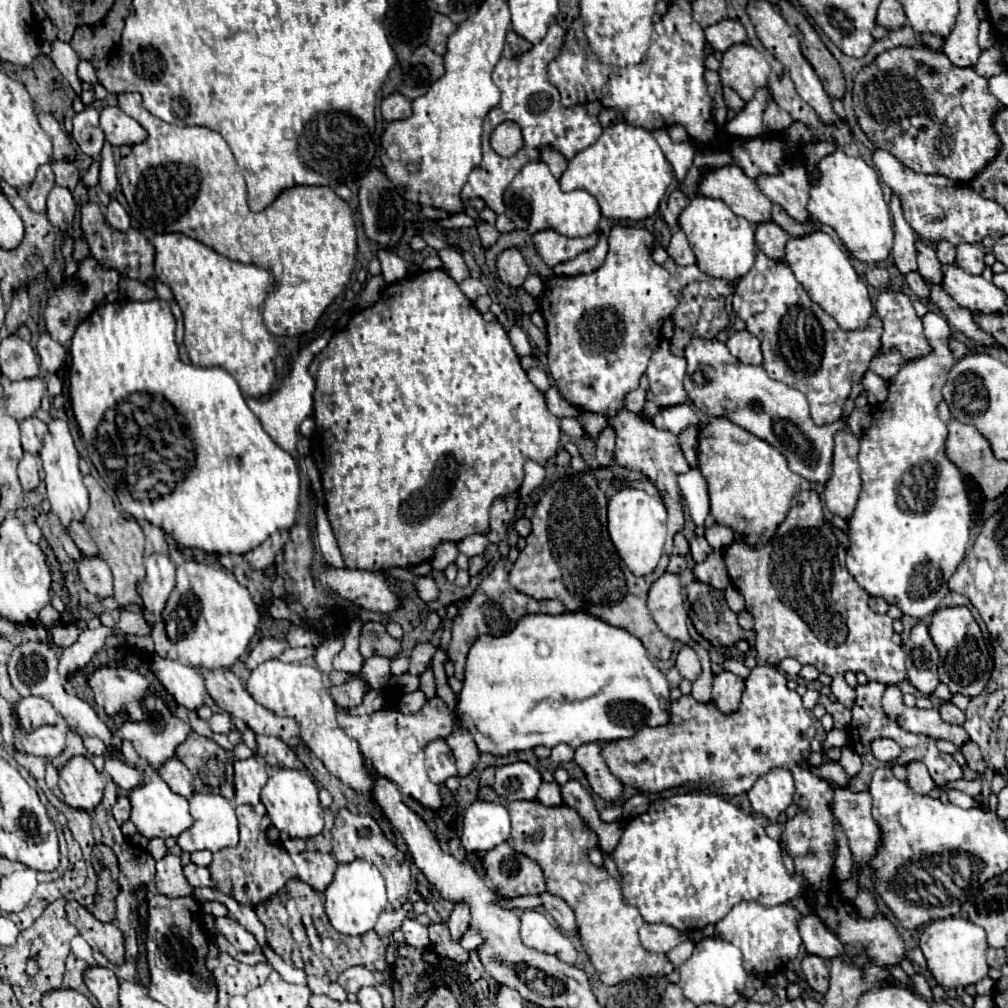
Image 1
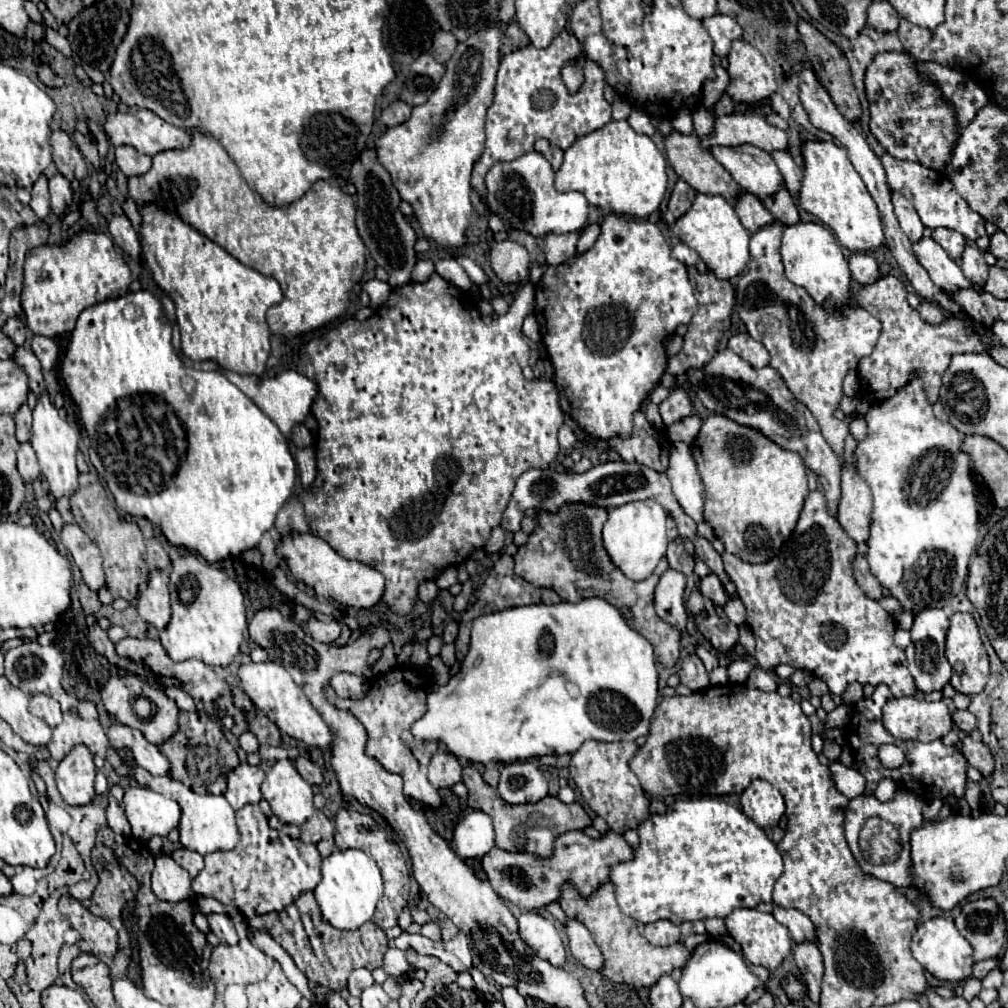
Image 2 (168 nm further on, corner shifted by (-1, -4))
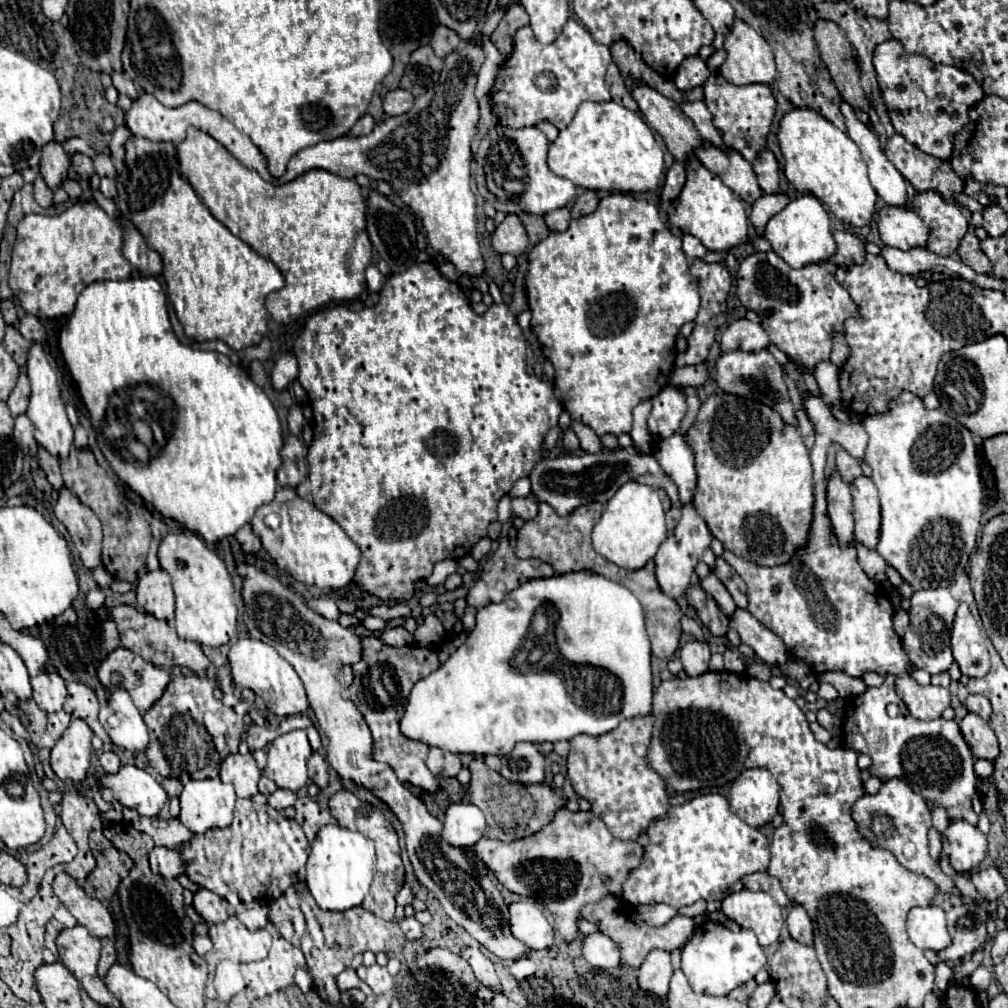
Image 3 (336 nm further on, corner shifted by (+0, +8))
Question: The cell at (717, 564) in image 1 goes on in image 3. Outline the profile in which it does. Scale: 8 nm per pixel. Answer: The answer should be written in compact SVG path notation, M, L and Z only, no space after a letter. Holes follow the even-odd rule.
M710 572L710 576L702 580L702 588L706 590L706 594L710 594L710 596L718 602L720 610L722 610L726 616L732 616L732 614L734 614L736 604L734 604L734 600L732 600L730 592L726 590L726 586L716 578L714 572Z

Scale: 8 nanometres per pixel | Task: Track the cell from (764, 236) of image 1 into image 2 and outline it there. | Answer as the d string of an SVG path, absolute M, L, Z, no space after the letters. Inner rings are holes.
M749 192L739 196L739 200L735 202L735 210L737 210L743 226L751 234L755 234L755 230L759 230L759 226L771 226L771 222L775 220L771 216L771 212L763 206L763 202Z

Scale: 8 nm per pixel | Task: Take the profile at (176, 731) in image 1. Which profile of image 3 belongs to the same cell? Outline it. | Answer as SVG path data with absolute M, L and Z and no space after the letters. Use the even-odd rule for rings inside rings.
M118 646L118 648L112 650L112 652L108 654L108 658L100 664L100 668L98 668L98 680L100 680L108 690L114 690L114 688L116 688L116 680L118 680L120 686L124 686L124 688L130 692L130 696L132 696L134 704L138 706L138 710L140 710L140 712L146 712L146 710L164 694L164 690L166 690L166 686L168 686L168 682L170 682L170 674L168 674L164 668L146 662L142 656L134 654L132 650L126 650L124 646Z

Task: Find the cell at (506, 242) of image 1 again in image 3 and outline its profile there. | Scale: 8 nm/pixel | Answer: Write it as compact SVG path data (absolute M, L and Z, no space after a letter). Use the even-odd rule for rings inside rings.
M520 214L520 218L522 218L522 222L524 222L526 230L528 230L528 236L530 236L532 244L538 244L540 240L544 240L550 234L550 230L548 230L548 226L546 226L546 222L544 222L542 216Z

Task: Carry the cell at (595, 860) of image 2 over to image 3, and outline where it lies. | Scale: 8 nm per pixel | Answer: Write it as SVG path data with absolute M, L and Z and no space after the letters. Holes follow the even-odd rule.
M562 808L554 820L536 834L514 842L484 836L474 844L474 852L504 888L544 904L544 908L554 914L560 938L570 944L578 936L582 906L600 902L606 894L622 896L622 882L630 870L640 866L644 848L638 842L616 840L594 812L570 812Z

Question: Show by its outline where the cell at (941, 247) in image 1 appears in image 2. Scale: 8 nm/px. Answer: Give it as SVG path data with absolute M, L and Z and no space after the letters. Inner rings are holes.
M937 228L937 230L933 230L933 240L953 258L953 260L957 260L959 256L961 256L961 252L963 252L963 248L965 248L965 238L959 234L959 232L955 232L955 230L949 230L949 228Z

